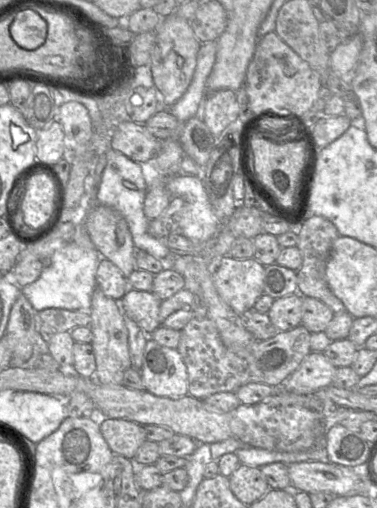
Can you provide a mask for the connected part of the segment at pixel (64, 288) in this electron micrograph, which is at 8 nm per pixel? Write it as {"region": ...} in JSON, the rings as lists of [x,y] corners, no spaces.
{"region":[[[77,223],[72,241],[56,250],[49,259],[42,260],[44,268],[40,277],[21,288],[21,293],[37,312],[48,308],[90,310],[92,295],[97,287],[96,271],[101,258],[85,223]]]}

